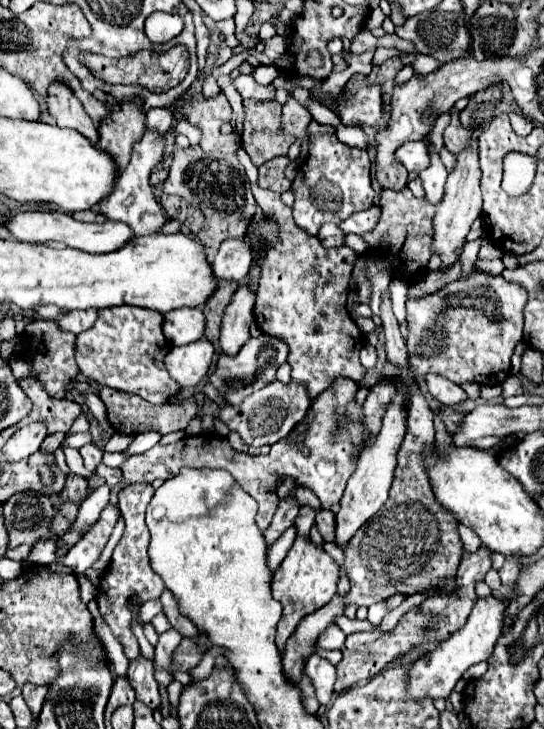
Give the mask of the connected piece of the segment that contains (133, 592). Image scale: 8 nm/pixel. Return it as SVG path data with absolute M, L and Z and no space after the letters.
M134 483L134 485L128 485L126 489L122 489L120 511L122 511L122 517L126 521L126 529L124 529L124 535L122 535L122 539L118 541L118 545L112 553L112 561L102 575L100 589L98 589L98 595L96 595L100 617L110 627L114 637L122 643L124 653L130 661L140 657L138 639L134 637L132 627L130 627L132 607L134 605L144 605L150 599L158 599L164 591L162 579L150 569L150 563L148 563L150 535L148 535L148 529L146 529L146 523L144 523L144 513L146 513L146 507L148 507L152 495L154 495L154 487L150 483Z

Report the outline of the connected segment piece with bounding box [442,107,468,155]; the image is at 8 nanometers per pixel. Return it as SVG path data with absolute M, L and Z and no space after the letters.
M454 107L450 109L450 123L444 129L444 145L450 153L460 153L462 147L468 145L468 131L460 125L460 111L456 111Z

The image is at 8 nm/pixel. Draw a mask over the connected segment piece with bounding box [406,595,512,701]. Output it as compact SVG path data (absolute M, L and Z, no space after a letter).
M494 595L478 597L466 625L460 627L456 633L452 633L446 641L442 641L434 651L430 651L422 659L416 659L410 665L410 669L406 673L406 691L408 691L408 695L414 701L420 701L424 697L448 699L448 695L452 693L454 685L464 675L464 671L470 665L486 661L492 655L494 643L502 633L502 619L504 619L504 611L508 609L510 601L512 601L510 595L506 595L504 599L498 599Z

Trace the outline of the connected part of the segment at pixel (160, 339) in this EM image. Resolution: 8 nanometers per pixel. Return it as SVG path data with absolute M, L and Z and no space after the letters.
M120 305L98 309L98 319L92 329L76 339L76 363L80 367L80 375L86 381L98 383L102 387L138 395L152 405L168 403L170 397L176 397L182 387L164 367L164 357L172 345L162 333L162 321L162 313L142 307Z

